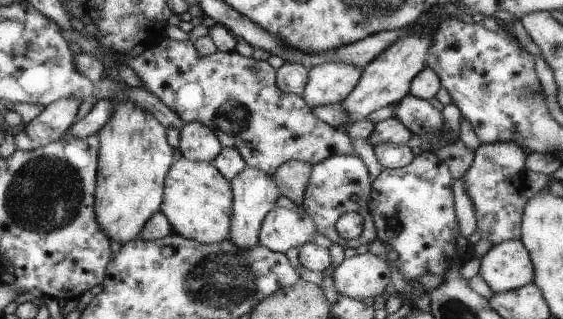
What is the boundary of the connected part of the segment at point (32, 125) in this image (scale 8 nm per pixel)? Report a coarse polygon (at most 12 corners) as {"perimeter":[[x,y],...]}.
{"perimeter":[[60,98],[26,125],[35,146],[63,137],[81,101]]}

